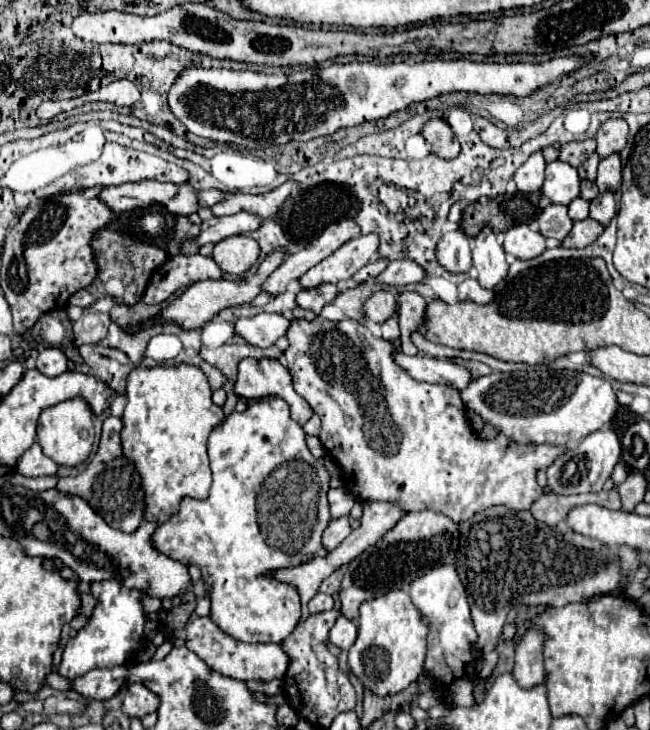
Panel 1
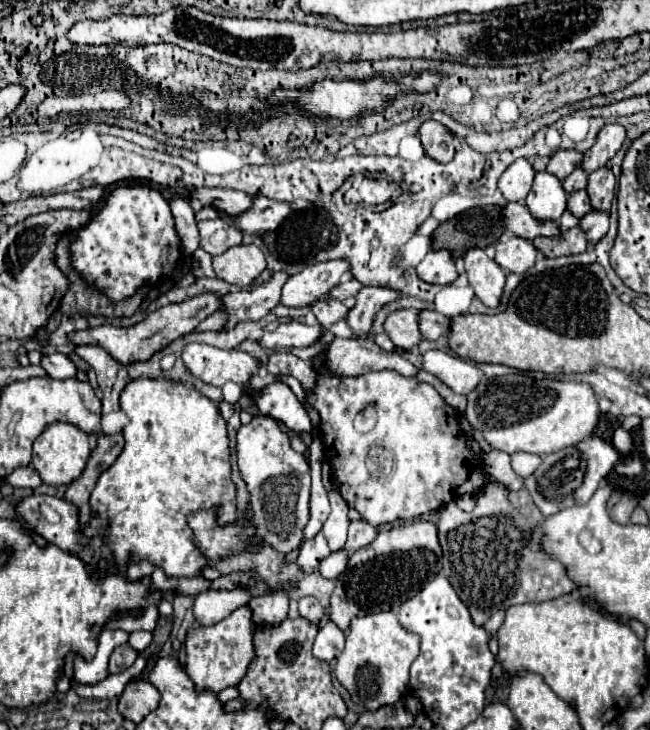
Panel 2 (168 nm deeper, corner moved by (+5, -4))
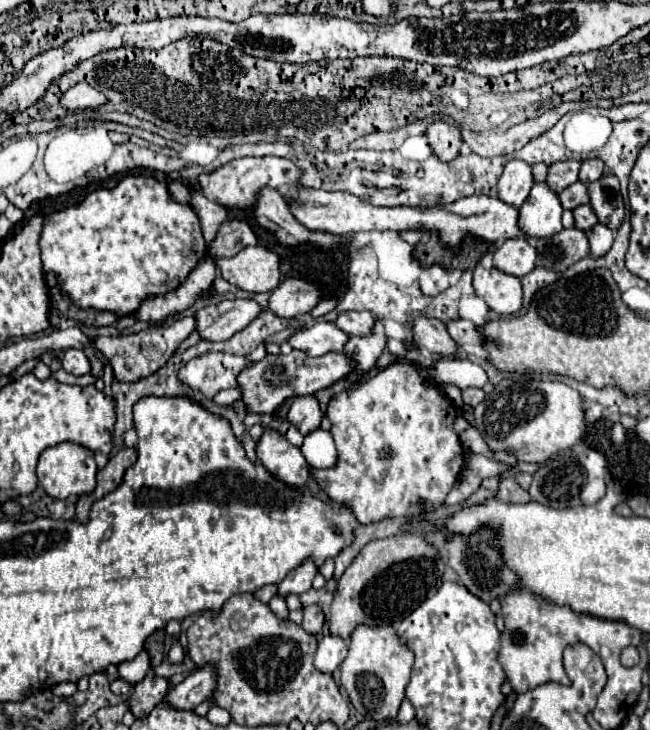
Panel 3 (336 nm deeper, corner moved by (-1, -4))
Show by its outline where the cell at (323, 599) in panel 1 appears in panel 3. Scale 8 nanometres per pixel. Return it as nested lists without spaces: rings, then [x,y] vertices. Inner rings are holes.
[[[309,605],[309,607],[303,607],[303,629],[311,635],[319,635],[321,629],[323,629],[323,623],[325,623],[325,617],[323,617],[323,611],[319,605]]]

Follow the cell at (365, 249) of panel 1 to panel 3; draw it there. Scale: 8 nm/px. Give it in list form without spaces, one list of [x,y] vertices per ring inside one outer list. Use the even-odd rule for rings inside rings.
[[[289,277],[277,289],[271,291],[267,309],[283,319],[293,319],[309,313],[321,299],[321,289],[303,281]]]

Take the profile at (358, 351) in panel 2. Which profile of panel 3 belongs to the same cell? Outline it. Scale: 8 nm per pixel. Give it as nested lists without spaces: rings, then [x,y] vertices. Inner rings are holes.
[[[293,349],[291,353],[265,355],[261,361],[245,367],[239,373],[239,389],[241,399],[249,413],[273,413],[277,411],[289,397],[305,397],[313,395],[325,387],[331,387],[339,379],[347,377],[355,367],[355,361],[345,353],[327,353],[321,357],[309,357],[303,351]]]

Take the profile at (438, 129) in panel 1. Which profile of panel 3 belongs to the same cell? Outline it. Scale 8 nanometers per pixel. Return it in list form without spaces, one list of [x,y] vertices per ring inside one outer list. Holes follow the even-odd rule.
[[[435,121],[427,127],[427,139],[431,149],[441,161],[451,161],[459,155],[461,147],[461,131],[455,125],[449,125],[445,121]]]

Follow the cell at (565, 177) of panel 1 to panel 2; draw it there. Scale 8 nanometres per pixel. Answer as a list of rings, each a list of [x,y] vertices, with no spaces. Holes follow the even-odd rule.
[[[541,171],[535,175],[533,189],[527,197],[527,207],[537,219],[555,221],[563,215],[567,207],[567,191],[563,189],[563,183],[549,171]]]

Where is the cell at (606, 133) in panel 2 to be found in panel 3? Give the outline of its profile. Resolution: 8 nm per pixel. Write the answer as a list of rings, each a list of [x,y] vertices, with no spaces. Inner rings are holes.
[[[587,159],[581,163],[581,169],[579,169],[579,181],[581,183],[593,183],[595,179],[599,179],[603,175],[603,161],[601,159]]]

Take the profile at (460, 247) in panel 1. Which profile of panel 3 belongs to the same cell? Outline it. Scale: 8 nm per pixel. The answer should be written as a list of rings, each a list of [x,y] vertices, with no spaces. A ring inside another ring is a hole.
[[[439,265],[425,267],[421,271],[421,277],[419,277],[419,287],[421,287],[423,295],[435,297],[449,287],[449,273]]]

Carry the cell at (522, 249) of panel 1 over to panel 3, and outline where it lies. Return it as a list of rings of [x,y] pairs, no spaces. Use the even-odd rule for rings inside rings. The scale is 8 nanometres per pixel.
[[[513,237],[507,239],[495,253],[493,253],[493,265],[509,275],[523,277],[535,267],[537,251],[527,243],[525,237]]]

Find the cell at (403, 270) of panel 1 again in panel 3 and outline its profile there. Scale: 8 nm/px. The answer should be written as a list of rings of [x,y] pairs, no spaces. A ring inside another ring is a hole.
[[[379,319],[375,323],[373,335],[369,335],[369,337],[355,337],[353,335],[349,339],[349,343],[345,345],[343,353],[351,355],[355,359],[355,371],[357,373],[367,373],[375,367],[379,355],[385,349],[385,343],[387,343],[387,337],[385,337],[385,331],[383,331],[383,321]]]

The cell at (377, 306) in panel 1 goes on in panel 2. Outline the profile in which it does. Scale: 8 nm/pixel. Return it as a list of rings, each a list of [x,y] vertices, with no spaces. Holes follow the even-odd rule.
[[[397,309],[387,315],[383,323],[385,333],[391,337],[395,347],[399,349],[411,349],[413,345],[419,345],[421,335],[417,327],[417,311],[415,309]]]

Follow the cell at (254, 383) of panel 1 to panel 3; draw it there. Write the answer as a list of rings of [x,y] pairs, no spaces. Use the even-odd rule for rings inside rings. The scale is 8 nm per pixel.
[[[313,395],[297,397],[291,405],[287,419],[291,425],[295,425],[299,429],[301,435],[307,435],[313,429],[317,429],[321,425],[321,407],[319,407],[317,397],[313,397]]]

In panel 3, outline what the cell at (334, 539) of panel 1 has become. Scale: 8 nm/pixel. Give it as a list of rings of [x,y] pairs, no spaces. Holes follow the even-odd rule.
[[[313,561],[303,563],[301,567],[297,567],[295,571],[291,571],[291,575],[287,575],[279,585],[277,585],[277,595],[279,597],[287,597],[289,593],[301,595],[305,591],[311,589],[311,581],[317,575],[317,567],[313,565]]]

